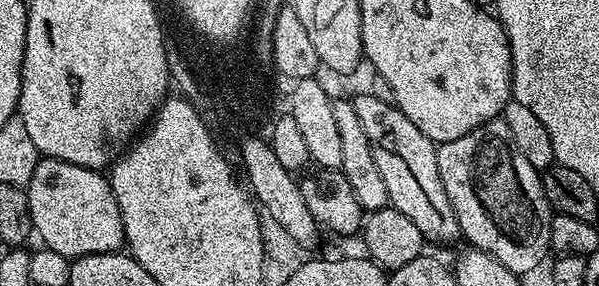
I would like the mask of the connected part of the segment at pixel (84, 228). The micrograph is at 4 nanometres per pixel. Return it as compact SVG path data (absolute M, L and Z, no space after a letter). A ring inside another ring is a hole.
M39 159L36 170L32 174L32 182L25 187L30 217L34 223L36 236L42 239L45 247L56 250L56 254L64 254L68 258L87 256L88 254L104 254L117 252L126 243L124 222L120 218L120 206L112 194L109 179L97 168L76 166L63 160Z

